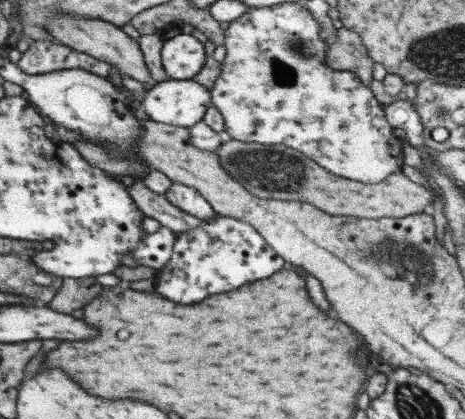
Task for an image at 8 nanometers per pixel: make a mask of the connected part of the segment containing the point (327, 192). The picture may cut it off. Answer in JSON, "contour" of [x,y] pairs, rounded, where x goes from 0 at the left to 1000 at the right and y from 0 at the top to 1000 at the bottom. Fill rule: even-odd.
{"contour":[[[486,329],[465,365],[482,406],[538,463],[568,475],[658,482],[714,516],[869,520],[908,508],[933,477],[914,444],[886,434],[860,403],[822,434],[796,439],[712,413],[615,346],[561,346]]]}

